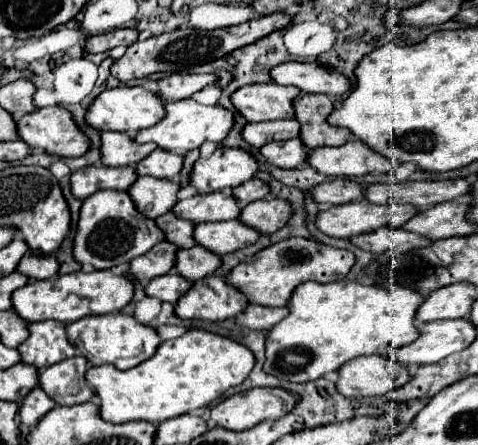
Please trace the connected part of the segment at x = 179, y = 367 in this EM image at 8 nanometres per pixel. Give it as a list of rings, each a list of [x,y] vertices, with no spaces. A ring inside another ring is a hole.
[[[189,329],[181,337],[161,343],[155,355],[137,367],[127,371],[119,371],[111,365],[91,367],[85,373],[85,381],[101,399],[101,419],[109,423],[161,423],[173,419],[175,415],[185,415],[191,409],[211,405],[229,387],[241,385],[253,365],[255,357],[247,351],[247,347],[203,329]]]

